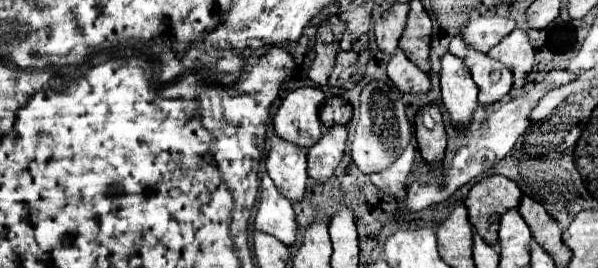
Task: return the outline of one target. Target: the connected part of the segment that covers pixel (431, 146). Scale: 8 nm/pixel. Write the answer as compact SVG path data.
M427 105L419 109L415 119L415 137L423 161L441 167L445 157L445 127L441 121L439 105Z

